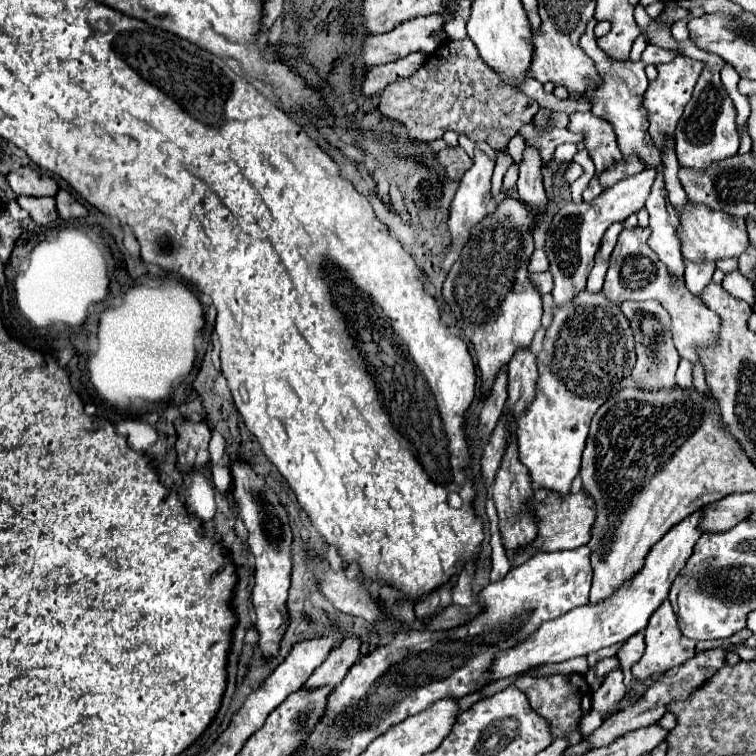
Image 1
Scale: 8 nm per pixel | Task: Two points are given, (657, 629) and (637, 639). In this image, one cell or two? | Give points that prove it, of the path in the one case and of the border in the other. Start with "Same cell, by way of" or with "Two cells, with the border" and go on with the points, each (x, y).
Two cells, with the border (635, 680), (632, 674), (632, 666), (640, 661), (640, 658), (644, 655), (644, 650), (646, 650), (646, 640), (643, 632)

